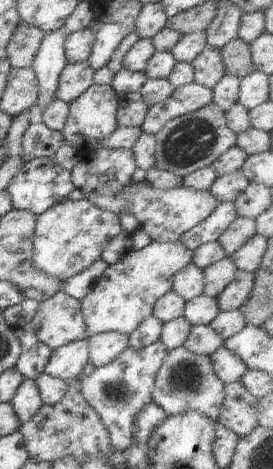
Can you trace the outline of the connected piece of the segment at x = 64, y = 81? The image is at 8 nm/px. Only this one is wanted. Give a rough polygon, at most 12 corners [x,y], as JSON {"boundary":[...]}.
{"boundary":[[87,61],[67,64],[59,77],[56,98],[77,100],[93,85]]}

